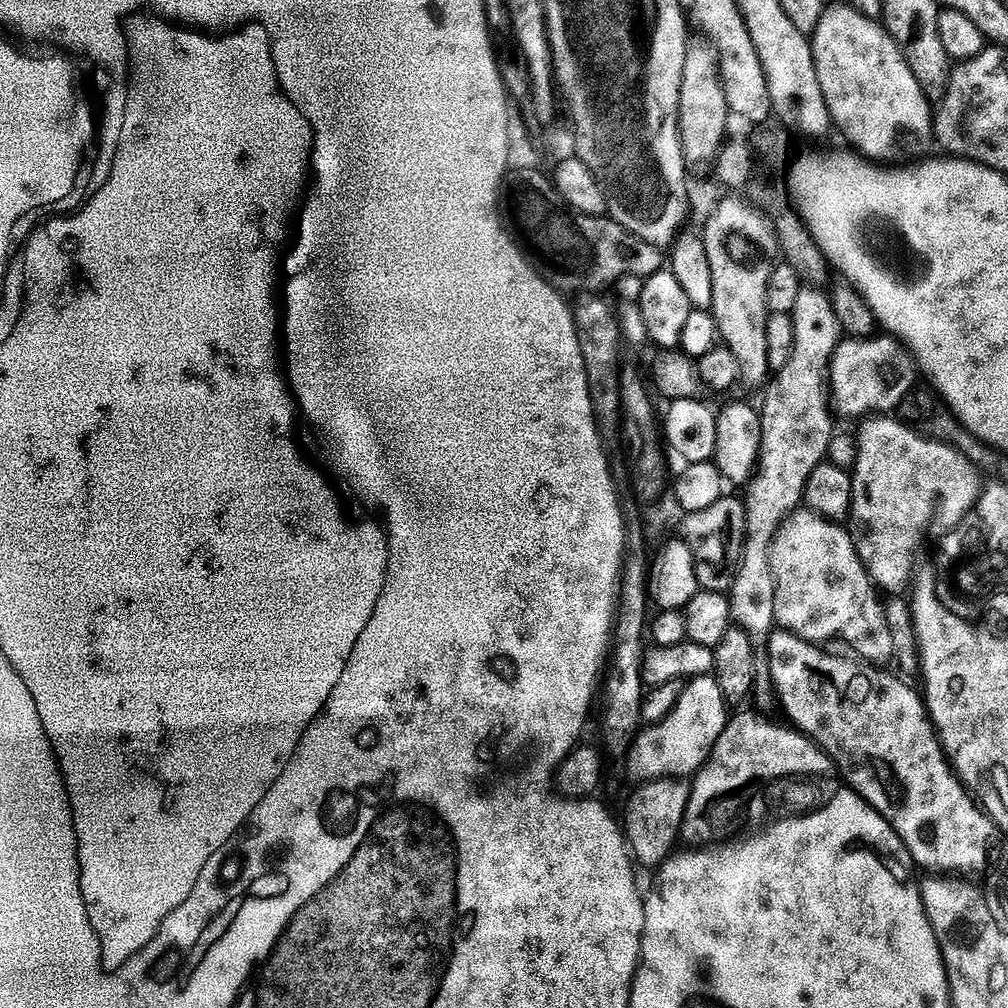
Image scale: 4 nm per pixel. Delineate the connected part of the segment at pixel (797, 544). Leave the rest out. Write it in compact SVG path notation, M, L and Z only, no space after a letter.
M793 512L776 535L772 547L772 569L776 579L776 623L783 631L792 632L798 638L817 646L828 646L831 640L841 640L857 652L855 655L861 661L872 666L887 665L884 663L895 657L894 638L890 638L885 605L882 600L880 604L879 598L876 597L878 589L868 576L864 563L860 561L860 556L856 552L856 541L852 539L847 527L824 519L817 512Z

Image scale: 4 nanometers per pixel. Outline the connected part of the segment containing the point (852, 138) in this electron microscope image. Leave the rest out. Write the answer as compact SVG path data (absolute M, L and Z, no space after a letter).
M836 4L825 7L822 18L818 22L815 32L810 37L812 46L812 57L814 58L814 66L818 76L818 86L822 86L822 94L824 101L830 114L832 115L832 123L840 132L849 140L851 147L855 149L859 155L873 161L879 162L884 166L892 166L897 162L916 162L925 155L924 152L928 147L933 147L934 144L934 108L930 105L930 98L922 90L922 86L918 82L918 78L914 78L914 74L910 70L910 66L906 62L906 58L900 52L900 48L894 42L894 38L884 29L883 23L872 20L867 20L860 12L855 12L852 8L847 8L844 4Z

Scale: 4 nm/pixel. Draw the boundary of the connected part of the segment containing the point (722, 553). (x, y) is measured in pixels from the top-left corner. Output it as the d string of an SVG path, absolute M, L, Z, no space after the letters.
M725 494L706 510L698 510L697 513L690 512L683 517L685 520L682 539L690 546L690 550L699 561L696 566L696 577L703 591L728 594L734 586L736 573L730 568L728 572L728 556L736 558L741 555L738 546L744 546L745 536L742 535L742 530L748 530L746 518L742 518L742 522L736 522L734 516L730 514L730 510L736 510L738 506L744 506L743 499Z

